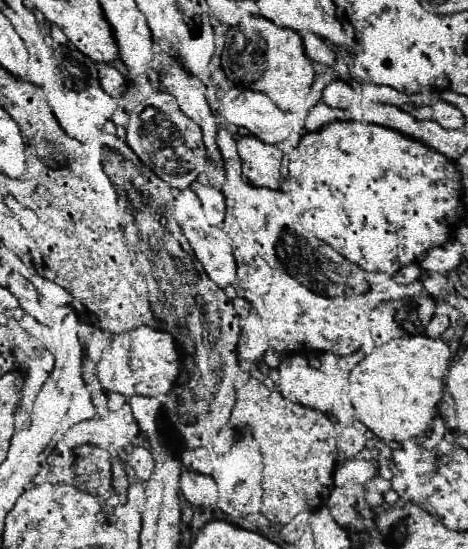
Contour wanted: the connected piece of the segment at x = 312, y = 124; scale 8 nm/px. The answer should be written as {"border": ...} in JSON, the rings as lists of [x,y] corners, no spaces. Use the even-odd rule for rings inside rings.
{"border":[[[316,102],[306,118],[306,130],[316,132],[316,130],[324,128],[326,124],[332,124],[334,120],[350,120],[350,114],[346,110],[336,110],[322,102]]]}

